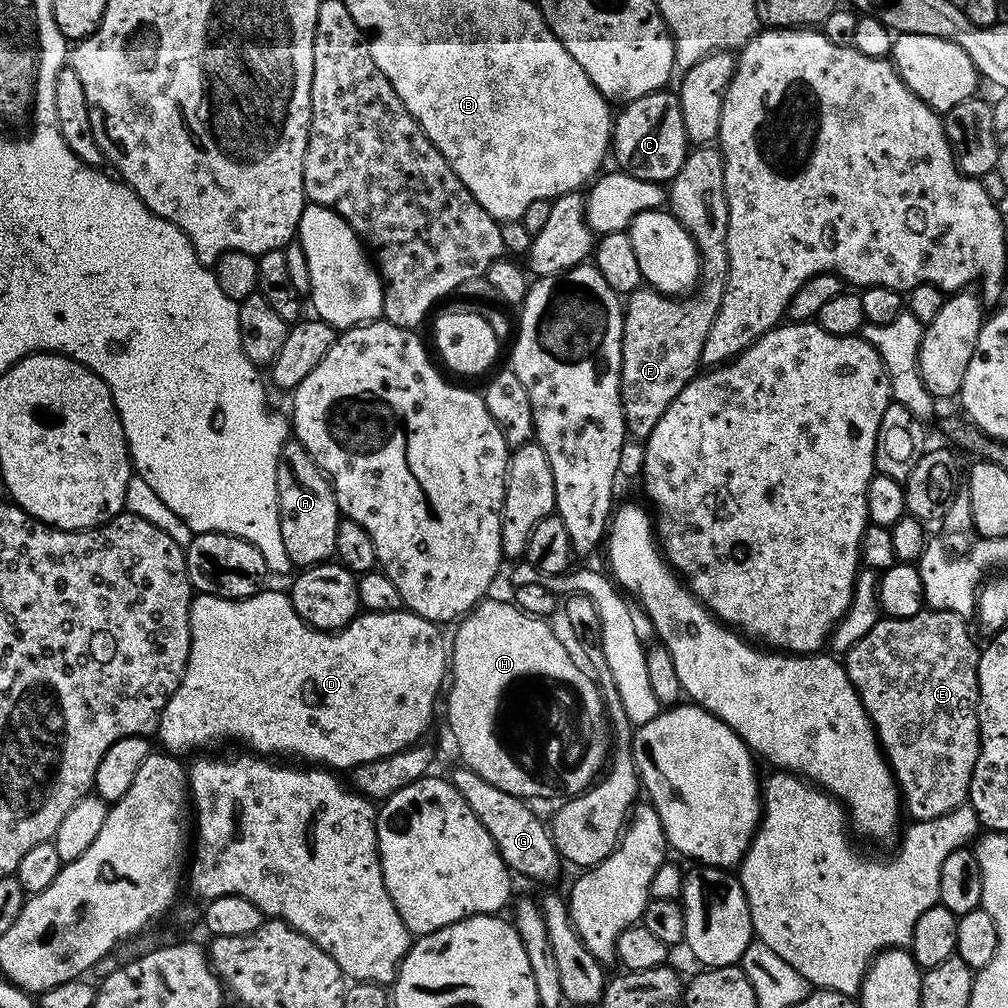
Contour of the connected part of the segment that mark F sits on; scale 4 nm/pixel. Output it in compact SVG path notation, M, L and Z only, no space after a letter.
M696 146L689 151L688 157L682 162L682 170L678 170L676 177L667 185L666 208L667 211L671 212L674 218L678 218L678 222L689 232L692 236L692 241L696 244L696 248L700 251L700 278L698 287L695 291L685 295L683 298L666 296L663 292L658 292L654 288L641 286L623 301L624 329L622 330L620 397L622 398L622 406L624 407L624 422L628 425L628 436L632 438L637 436L637 438L640 439L640 442L647 441L648 435L654 430L654 426L658 426L662 414L666 414L670 402L674 402L674 398L678 398L678 394L681 390L692 381L693 376L697 375L698 369L701 367L700 359L702 358L702 346L706 346L706 334L710 334L710 326L714 326L714 318L722 306L722 294L724 293L724 287L728 281L728 203L726 202L726 194L724 193L724 156L720 152L719 147Z

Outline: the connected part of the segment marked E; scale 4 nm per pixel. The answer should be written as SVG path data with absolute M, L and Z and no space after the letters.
M922 610L910 618L881 618L873 628L865 634L857 644L852 645L843 653L842 663L870 722L874 726L876 736L880 739L880 747L888 758L888 767L896 778L902 797L902 808L905 813L912 815L913 821L933 820L948 816L950 810L960 808L965 804L970 790L970 778L974 774L974 762L978 762L980 753L980 723L978 722L978 706L980 705L980 687L978 686L978 662L981 649L976 648L972 636L968 633L965 617L953 612L942 610Z

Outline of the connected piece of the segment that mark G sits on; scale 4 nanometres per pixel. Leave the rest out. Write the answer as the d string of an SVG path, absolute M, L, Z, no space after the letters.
M465 766L454 769L450 773L450 779L458 794L466 798L470 810L478 814L478 822L486 826L486 834L494 838L494 846L504 859L509 873L537 880L540 884L552 884L562 876L562 857L552 839L549 825L534 816L527 800L520 799L516 794L506 794L506 791L492 786L485 778Z

